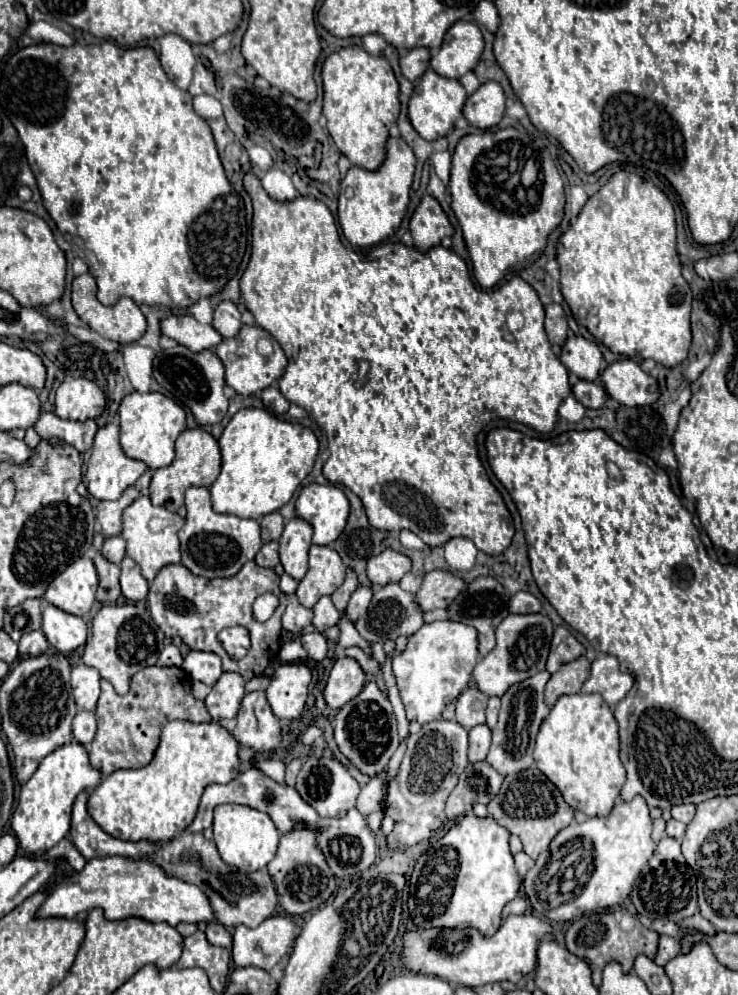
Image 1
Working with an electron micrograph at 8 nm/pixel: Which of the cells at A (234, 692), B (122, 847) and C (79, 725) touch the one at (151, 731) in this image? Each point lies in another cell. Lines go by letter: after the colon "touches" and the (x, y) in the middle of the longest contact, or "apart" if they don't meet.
A: touches (207, 710)
B: apart
C: touches (95, 731)

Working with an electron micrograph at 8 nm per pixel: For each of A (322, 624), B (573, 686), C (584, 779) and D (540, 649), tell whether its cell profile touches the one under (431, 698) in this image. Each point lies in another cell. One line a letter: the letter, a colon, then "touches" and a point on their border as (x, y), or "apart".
A: apart
B: apart
C: apart
D: touches (473, 669)

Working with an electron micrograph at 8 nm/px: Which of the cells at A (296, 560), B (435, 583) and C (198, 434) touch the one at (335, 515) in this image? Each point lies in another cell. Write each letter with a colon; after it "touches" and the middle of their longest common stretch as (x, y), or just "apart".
A: touches (308, 523)
B: apart
C: apart

